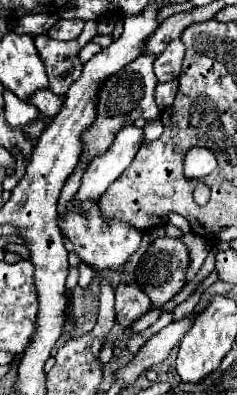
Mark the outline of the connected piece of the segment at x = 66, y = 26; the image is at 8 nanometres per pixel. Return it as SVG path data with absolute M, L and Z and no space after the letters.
M61 19L49 31L49 37L57 39L57 41L71 41L71 39L79 37L79 33L83 31L83 25L85 25L85 21L81 21L81 19Z

